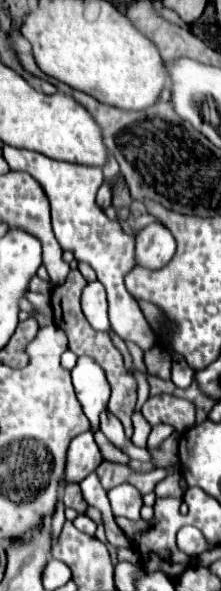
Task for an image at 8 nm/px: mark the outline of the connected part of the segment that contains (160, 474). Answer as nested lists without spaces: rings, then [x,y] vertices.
[[[154,469],[154,471],[150,471],[150,473],[140,473],[138,477],[140,477],[140,479],[138,479],[136,483],[132,483],[132,485],[136,485],[136,489],[138,489],[142,495],[146,495],[146,493],[154,491],[154,485],[156,485],[160,479],[166,477],[166,471]]]

